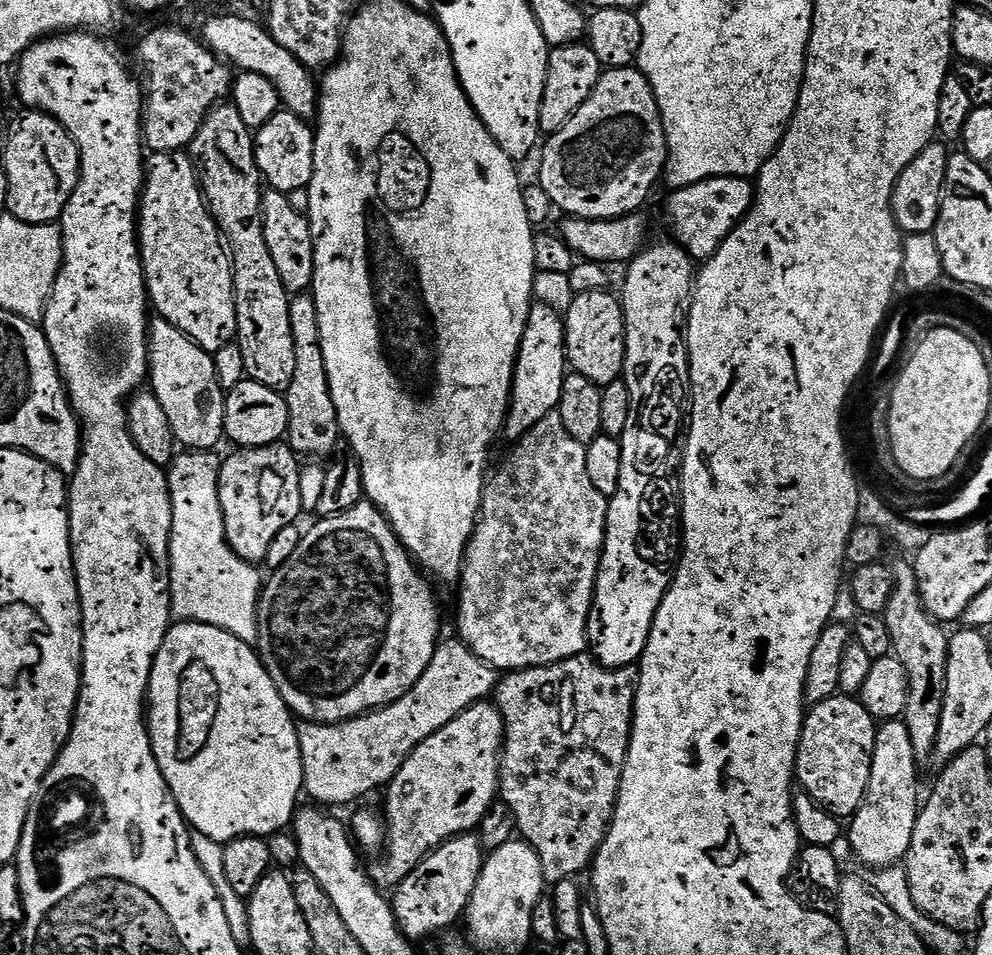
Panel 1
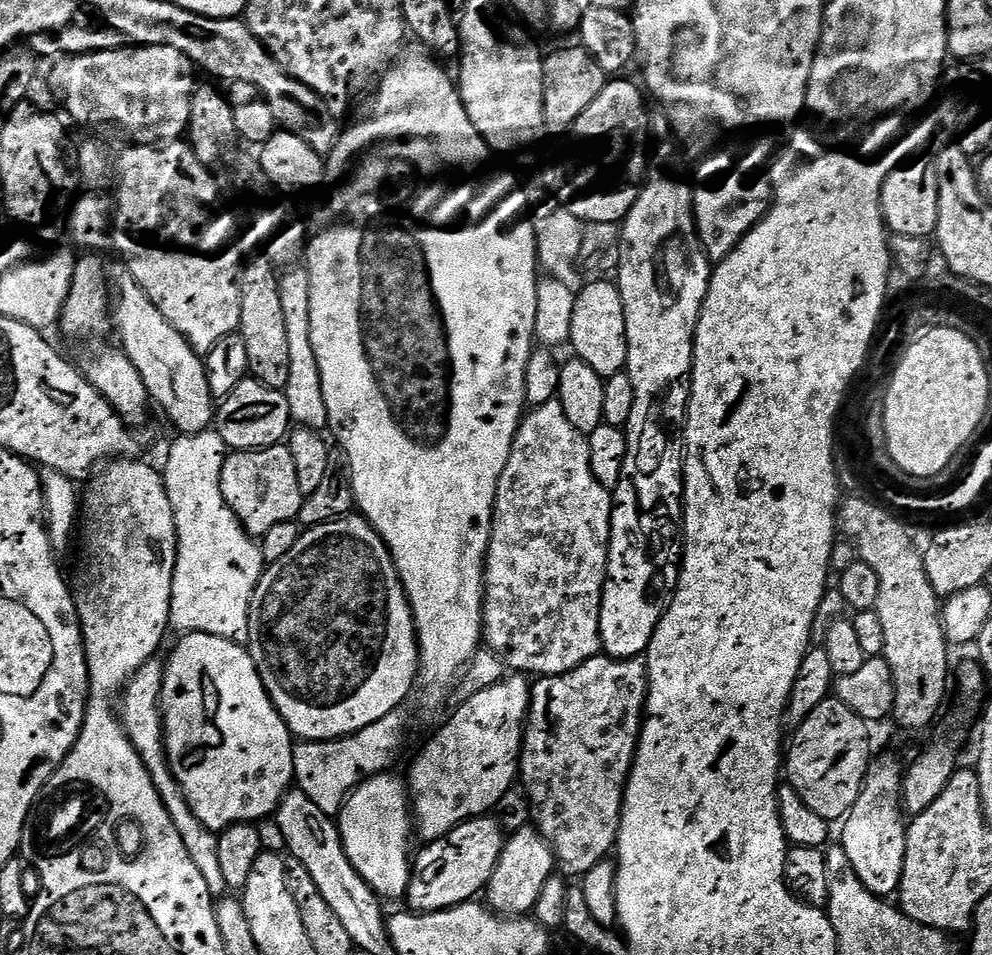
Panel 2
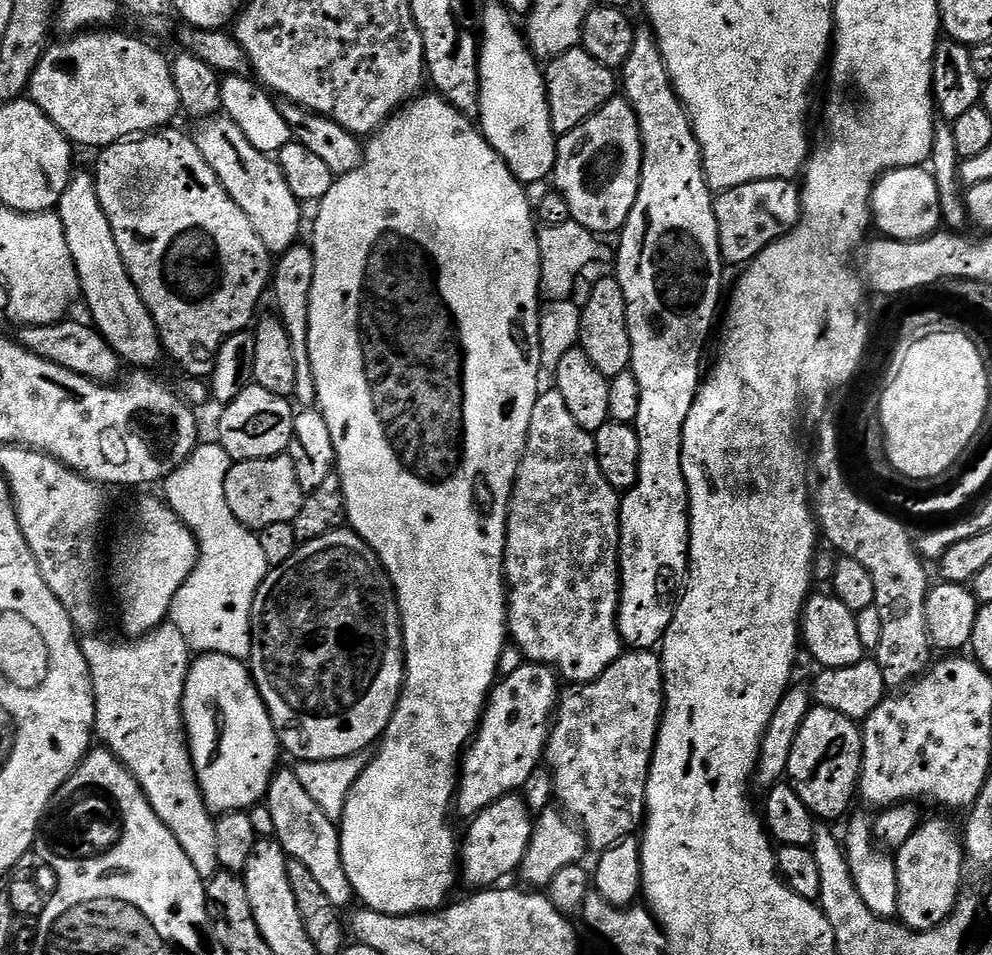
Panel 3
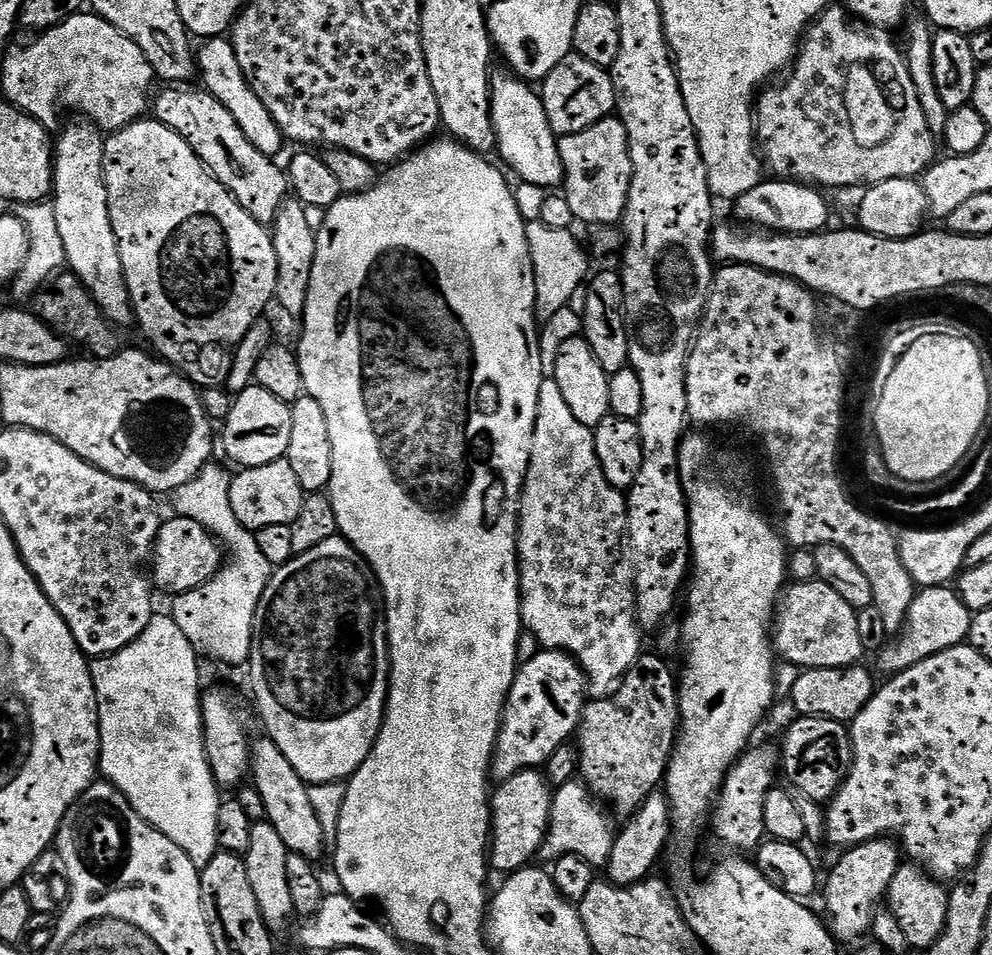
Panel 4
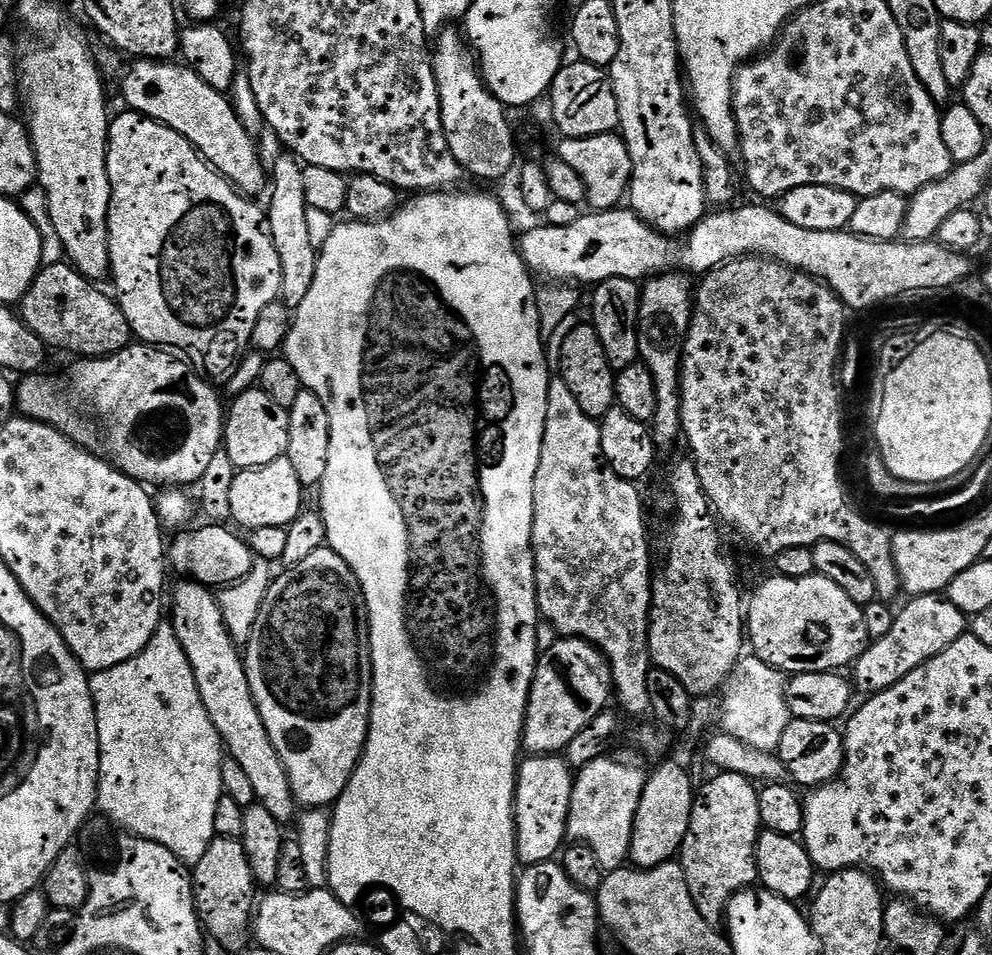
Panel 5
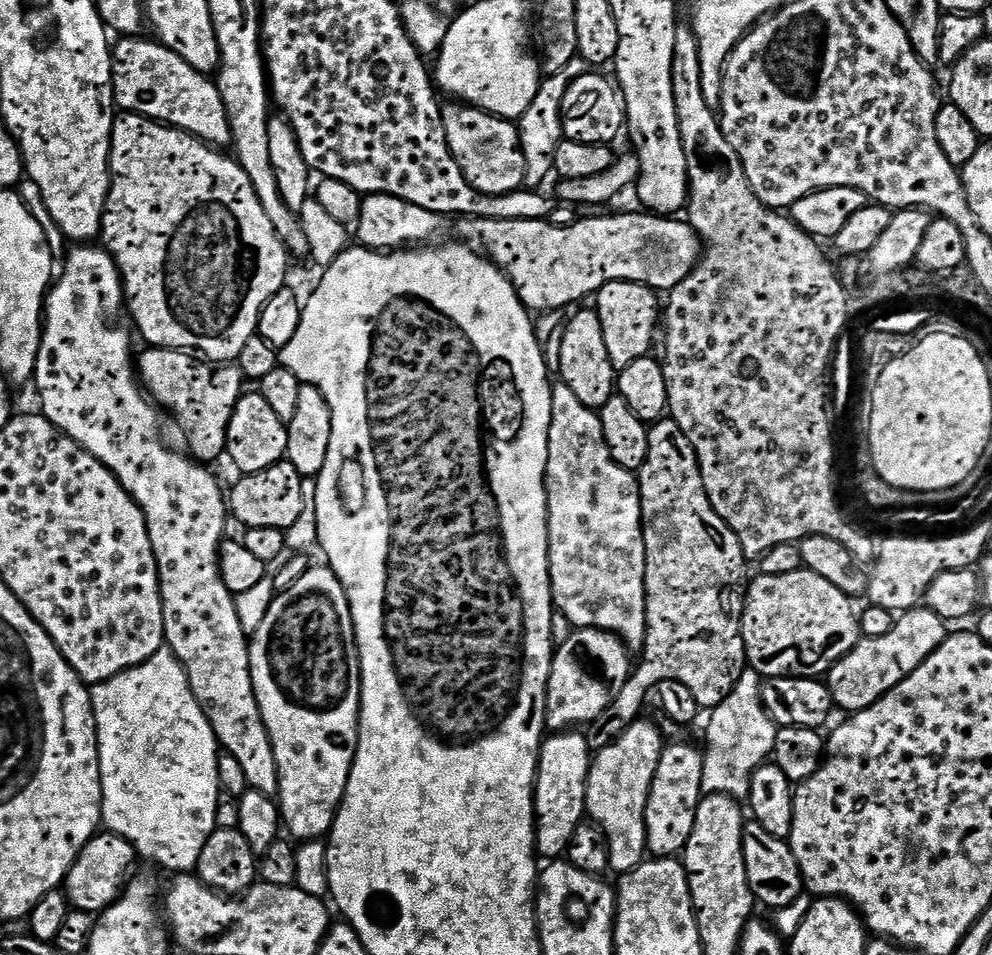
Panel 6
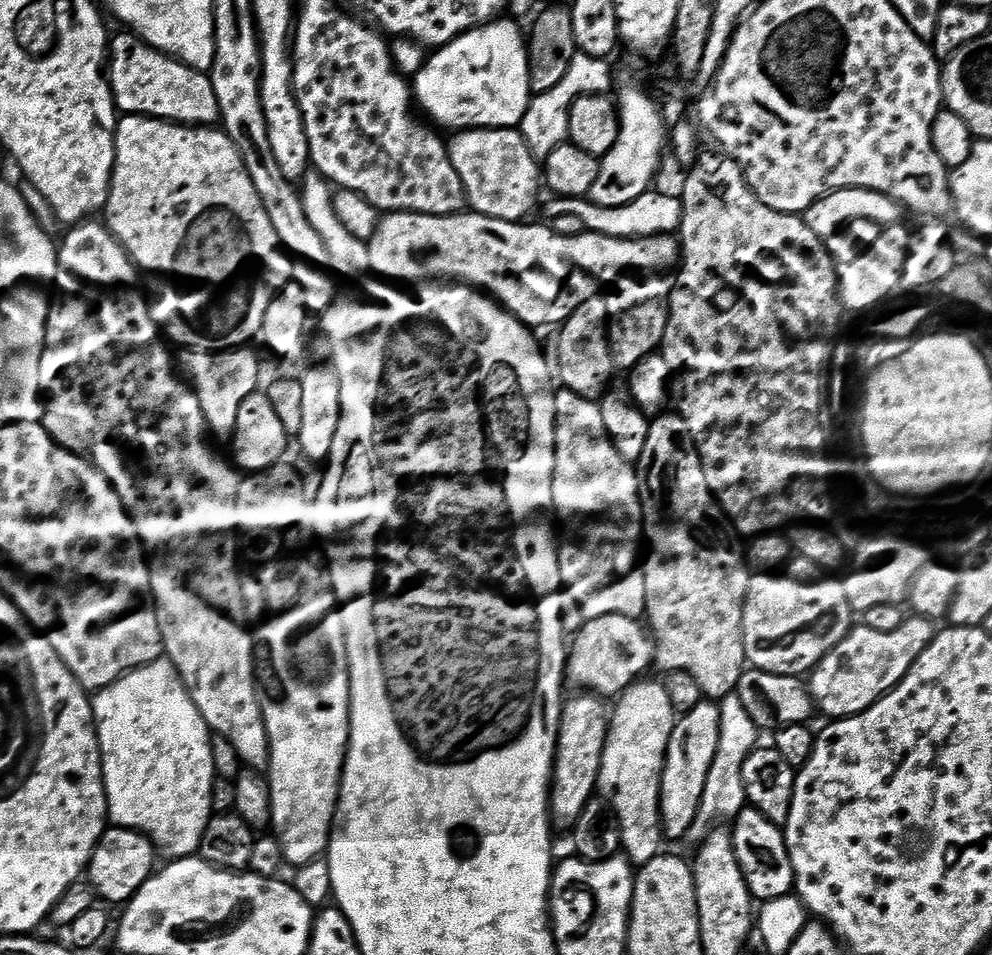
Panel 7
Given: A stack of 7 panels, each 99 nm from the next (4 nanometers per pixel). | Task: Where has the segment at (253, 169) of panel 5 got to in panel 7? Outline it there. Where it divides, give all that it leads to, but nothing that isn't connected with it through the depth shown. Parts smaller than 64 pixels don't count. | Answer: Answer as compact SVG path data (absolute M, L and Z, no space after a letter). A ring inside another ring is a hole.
M124 34L128 36L113 35L110 40L110 63L106 68L106 75L108 83L112 86L112 98L116 101L117 109L121 113L131 114L134 116L150 116L158 120L166 120L175 122L177 124L187 124L189 126L212 126L220 119L220 111L218 110L218 97L214 94L214 86L212 85L212 78L209 73L199 72L194 70L189 64L183 64L181 60L177 60L175 56L168 56L164 52L159 52L157 48L152 48L150 45L144 43L139 36L135 34Z

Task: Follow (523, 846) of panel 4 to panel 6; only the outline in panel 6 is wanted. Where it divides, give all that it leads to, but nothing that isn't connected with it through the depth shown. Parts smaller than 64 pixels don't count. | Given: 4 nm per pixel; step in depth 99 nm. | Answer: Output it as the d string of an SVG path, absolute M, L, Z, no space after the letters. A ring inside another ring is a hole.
M580 730L549 735L540 746L536 771L536 850L545 861L551 862L567 853L574 830L585 819L586 786L593 755L587 735Z

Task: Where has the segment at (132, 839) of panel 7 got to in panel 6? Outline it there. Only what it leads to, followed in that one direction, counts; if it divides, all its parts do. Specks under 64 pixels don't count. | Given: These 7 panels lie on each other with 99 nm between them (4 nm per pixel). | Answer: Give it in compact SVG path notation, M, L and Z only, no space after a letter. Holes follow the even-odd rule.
M104 830L92 837L90 842L78 854L74 866L70 866L64 879L62 891L68 897L68 903L77 912L99 914L119 899L133 875L132 867L138 863L136 848L130 841Z

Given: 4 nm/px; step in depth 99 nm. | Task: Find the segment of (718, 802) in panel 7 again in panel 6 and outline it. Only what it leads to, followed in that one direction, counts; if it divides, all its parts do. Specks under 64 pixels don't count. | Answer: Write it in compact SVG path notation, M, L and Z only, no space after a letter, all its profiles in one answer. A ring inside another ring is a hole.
M745 667L730 694L709 711L709 748L703 749L703 793L726 793L739 800L747 799L753 771L771 756L777 742L779 727L764 708L760 690L762 678L750 667Z

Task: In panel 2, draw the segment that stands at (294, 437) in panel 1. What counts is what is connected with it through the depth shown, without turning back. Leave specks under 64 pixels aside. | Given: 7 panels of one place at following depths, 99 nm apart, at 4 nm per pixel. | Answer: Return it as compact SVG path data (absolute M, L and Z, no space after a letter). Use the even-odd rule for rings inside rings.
M297 266L285 271L280 276L280 293L290 345L290 382L286 382L282 391L288 399L292 424L304 430L324 430L328 428L328 411L326 398L322 398L322 374L318 370L318 358L314 358L314 342L310 342L310 274L307 267Z

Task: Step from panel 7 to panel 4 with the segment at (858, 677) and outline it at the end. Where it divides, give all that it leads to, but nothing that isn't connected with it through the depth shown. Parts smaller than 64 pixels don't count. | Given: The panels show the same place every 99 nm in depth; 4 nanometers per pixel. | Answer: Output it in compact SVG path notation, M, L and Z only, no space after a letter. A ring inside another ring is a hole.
M941 586L917 591L906 617L908 625L905 626L904 633L896 641L893 639L879 653L878 659L880 659L881 666L888 671L888 674L905 672L910 666L914 666L934 654L942 654L942 650L950 650L954 646L965 643L972 625L973 615L971 610L965 606L959 591L953 590L951 587Z

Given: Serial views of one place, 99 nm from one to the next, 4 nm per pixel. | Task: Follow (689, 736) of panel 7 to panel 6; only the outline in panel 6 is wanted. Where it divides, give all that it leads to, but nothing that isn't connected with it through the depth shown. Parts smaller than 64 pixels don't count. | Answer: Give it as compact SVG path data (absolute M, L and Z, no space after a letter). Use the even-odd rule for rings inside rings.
M672 742L665 747L658 762L658 770L652 779L650 794L644 811L644 829L646 830L647 851L656 858L676 858L683 853L686 842L690 838L690 830L694 830L694 818L700 805L703 793L702 768L703 751L692 744L685 742Z

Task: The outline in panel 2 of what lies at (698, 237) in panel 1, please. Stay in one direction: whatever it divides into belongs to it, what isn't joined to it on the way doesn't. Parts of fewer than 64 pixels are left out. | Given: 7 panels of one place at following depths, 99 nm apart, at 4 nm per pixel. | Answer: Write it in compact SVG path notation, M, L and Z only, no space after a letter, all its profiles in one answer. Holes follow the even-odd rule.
M729 174L715 182L697 187L692 194L692 209L696 215L696 231L709 260L725 260L757 228L772 208L772 181L755 180L752 174Z

